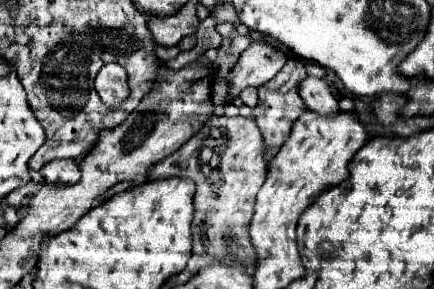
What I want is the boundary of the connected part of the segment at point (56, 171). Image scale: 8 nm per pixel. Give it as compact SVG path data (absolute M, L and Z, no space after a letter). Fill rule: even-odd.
M74 159L50 161L40 169L40 173L42 173L44 183L48 183L48 185L52 185L52 183L56 183L56 185L74 185L80 179L80 169L78 169Z

